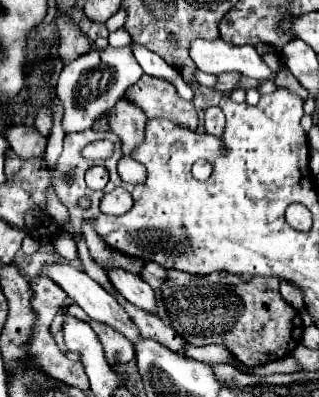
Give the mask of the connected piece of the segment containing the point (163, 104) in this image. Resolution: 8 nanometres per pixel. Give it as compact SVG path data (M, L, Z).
M144 74L127 91L127 99L139 105L147 119L171 119L187 129L197 129L197 109L193 103L181 99L168 81Z

